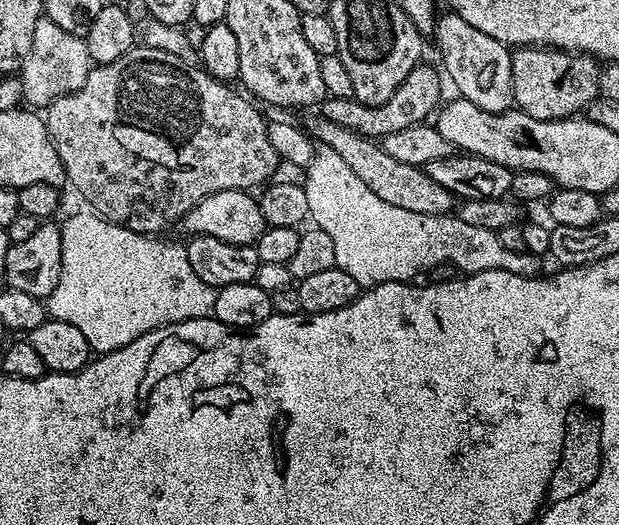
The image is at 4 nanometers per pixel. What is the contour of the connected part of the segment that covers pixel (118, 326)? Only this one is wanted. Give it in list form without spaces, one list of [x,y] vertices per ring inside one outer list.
[[[92,211],[84,212],[73,213],[65,222],[60,222],[61,274],[59,275],[59,283],[55,283],[55,291],[51,291],[51,295],[47,299],[47,313],[54,321],[71,323],[71,327],[79,327],[79,332],[83,334],[83,339],[87,339],[90,350],[94,354],[114,353],[119,347],[123,347],[127,343],[139,339],[139,335],[149,333],[152,329],[162,329],[164,325],[178,325],[181,321],[194,321],[200,317],[207,317],[212,314],[215,307],[215,299],[217,298],[217,290],[212,289],[207,283],[203,283],[203,279],[199,279],[199,275],[195,275],[195,271],[192,269],[191,263],[185,254],[184,244],[172,245],[169,241],[161,241],[165,239],[158,239],[153,235],[136,233],[122,225],[113,225]]]

